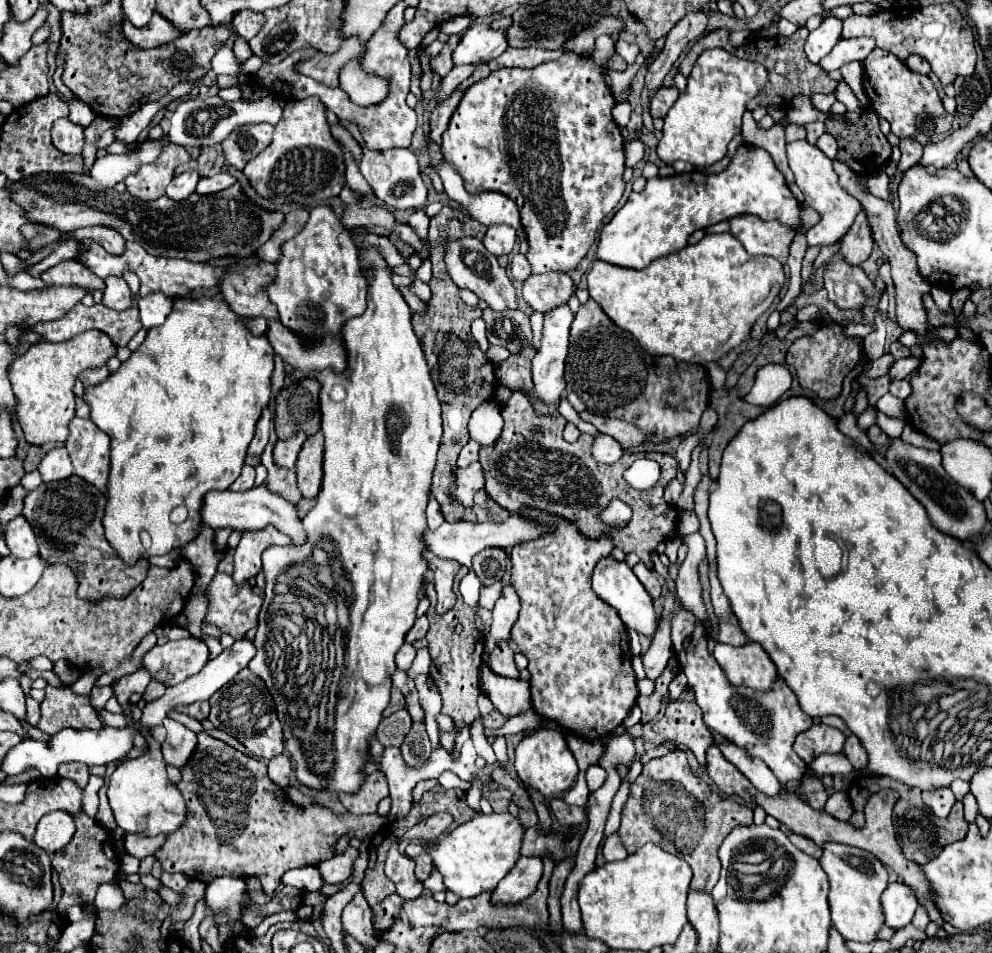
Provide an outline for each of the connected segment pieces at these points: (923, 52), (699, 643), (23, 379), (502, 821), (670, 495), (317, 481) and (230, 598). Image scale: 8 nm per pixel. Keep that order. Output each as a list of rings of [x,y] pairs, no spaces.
[[[933,4],[919,8],[879,10],[871,16],[851,14],[843,20],[843,38],[871,36],[881,50],[895,54],[901,62],[917,54],[931,64],[931,70],[941,80],[943,88],[953,84],[957,76],[969,76],[975,70],[975,36],[965,16],[953,4]]]
[[[671,578],[667,580],[663,618],[669,618],[673,652],[679,660],[681,672],[685,672],[685,676],[689,678],[689,688],[695,692],[695,700],[703,710],[705,724],[713,732],[725,736],[735,746],[745,748],[751,756],[765,760],[765,764],[773,770],[781,784],[787,784],[789,780],[799,780],[807,772],[807,764],[801,762],[801,758],[797,758],[793,742],[799,732],[807,730],[813,724],[813,718],[809,718],[801,710],[797,696],[789,690],[789,686],[785,682],[779,682],[769,694],[749,690],[745,686],[733,686],[725,678],[721,664],[713,658],[709,650],[705,626],[689,610],[683,608],[683,604],[677,598],[675,580]]]
[[[85,330],[71,338],[69,342],[53,344],[53,342],[37,342],[29,346],[23,356],[17,356],[9,368],[9,380],[13,392],[17,396],[17,412],[25,440],[29,444],[47,444],[59,442],[67,438],[69,422],[75,418],[75,378],[81,370],[103,366],[107,358],[115,356],[115,346],[109,336],[101,334],[101,330]]]
[[[509,812],[503,814],[479,814],[467,824],[457,826],[443,840],[439,840],[431,852],[433,864],[445,878],[447,890],[455,892],[459,898],[471,898],[481,892],[493,892],[497,882],[509,874],[517,864],[525,828]]]
[[[673,478],[673,480],[665,486],[665,500],[667,500],[669,504],[677,504],[677,498],[679,498],[681,490],[683,490],[683,484],[681,484],[677,478]]]
[[[323,432],[309,436],[297,458],[297,482],[303,498],[315,498],[323,480]]]
[[[217,572],[213,582],[209,584],[209,588],[205,590],[205,596],[207,596],[207,616],[205,616],[205,622],[207,624],[213,624],[217,626],[221,632],[225,634],[231,634],[233,638],[245,638],[247,630],[255,628],[257,626],[257,614],[261,610],[261,596],[253,590],[251,582],[241,582],[241,586],[237,586],[237,582],[233,582],[233,576],[231,574],[223,574],[223,572]]]

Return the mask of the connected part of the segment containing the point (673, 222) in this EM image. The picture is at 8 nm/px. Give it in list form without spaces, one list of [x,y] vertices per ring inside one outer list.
[[[741,144],[729,162],[729,168],[723,170],[721,174],[687,172],[687,174],[675,174],[669,178],[659,178],[659,176],[649,178],[645,188],[641,192],[631,192],[627,204],[611,218],[609,224],[603,226],[603,230],[599,234],[597,258],[605,260],[609,264],[641,270],[641,268],[649,266],[653,260],[685,248],[687,238],[695,230],[723,222],[735,214],[757,214],[763,220],[777,220],[783,226],[789,226],[791,230],[801,228],[801,204],[787,188],[785,178],[773,164],[773,158],[769,156],[769,152],[759,146],[753,146],[753,144]]]

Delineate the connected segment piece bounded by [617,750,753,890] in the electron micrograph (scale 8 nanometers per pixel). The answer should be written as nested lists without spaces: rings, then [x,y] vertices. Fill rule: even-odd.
[[[673,750],[643,766],[643,772],[631,786],[617,834],[631,854],[643,844],[653,842],[665,852],[685,858],[693,870],[691,888],[711,890],[721,872],[721,862],[717,858],[721,842],[735,826],[747,824],[753,824],[753,810],[733,800],[725,800],[713,790],[709,792],[709,798],[705,798],[705,784],[691,772],[686,753]]]

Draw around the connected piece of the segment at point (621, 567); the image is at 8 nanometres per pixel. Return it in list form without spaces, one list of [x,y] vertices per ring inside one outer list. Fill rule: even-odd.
[[[615,558],[601,560],[593,572],[593,590],[599,594],[599,598],[609,602],[619,612],[623,624],[629,630],[635,630],[635,632],[647,636],[649,640],[653,638],[653,634],[657,632],[657,626],[659,626],[659,618],[653,608],[653,598],[649,598],[649,592],[639,582],[639,578],[633,574],[631,566],[627,566],[625,562],[619,562]]]

